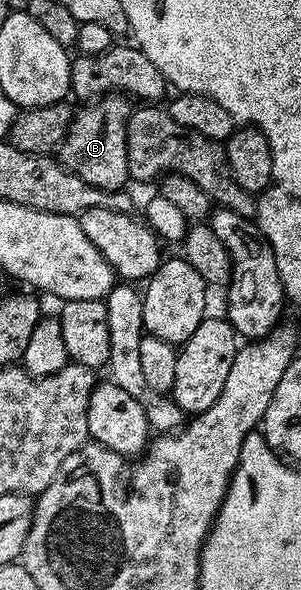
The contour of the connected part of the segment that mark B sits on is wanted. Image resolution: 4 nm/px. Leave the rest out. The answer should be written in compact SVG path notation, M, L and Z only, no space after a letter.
M108 94L83 106L71 118L65 138L59 143L57 159L77 178L89 182L106 192L118 192L128 183L127 174L127 119L131 117L133 104L126 95Z

